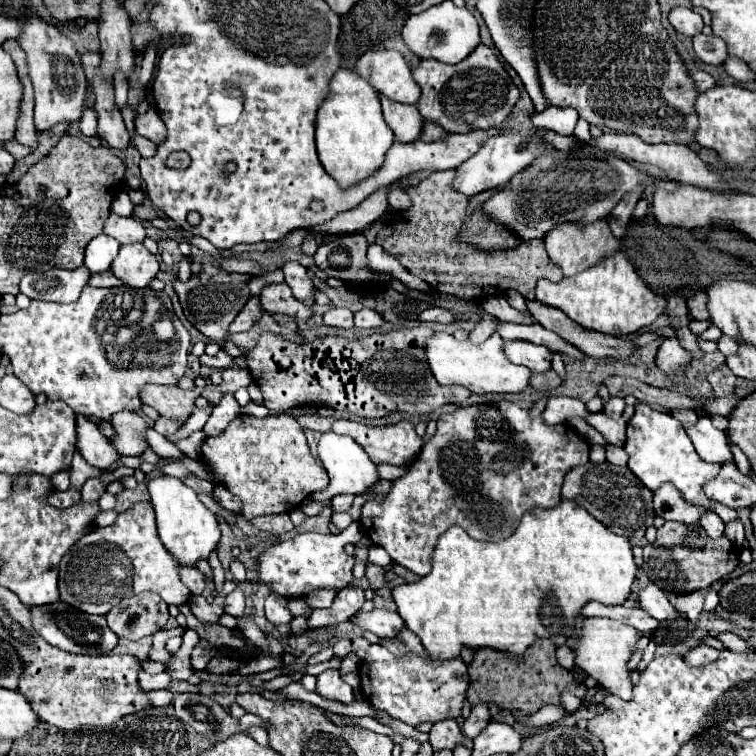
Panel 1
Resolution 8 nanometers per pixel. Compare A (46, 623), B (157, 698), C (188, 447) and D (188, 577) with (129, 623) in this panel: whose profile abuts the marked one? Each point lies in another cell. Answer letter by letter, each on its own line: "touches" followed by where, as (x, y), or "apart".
A: touches (110, 628)
B: apart
C: apart
D: apart

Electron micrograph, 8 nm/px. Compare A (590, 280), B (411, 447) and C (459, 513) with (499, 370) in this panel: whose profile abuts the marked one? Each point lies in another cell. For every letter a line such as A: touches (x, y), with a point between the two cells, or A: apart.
A: apart
B: apart
C: touches (507, 395)

